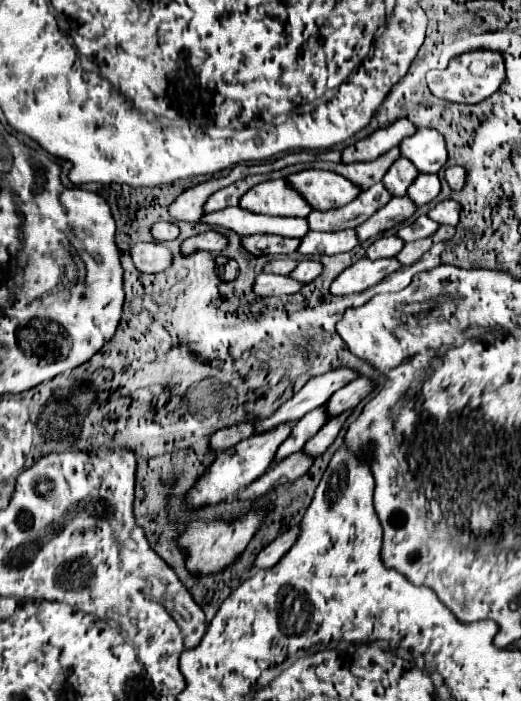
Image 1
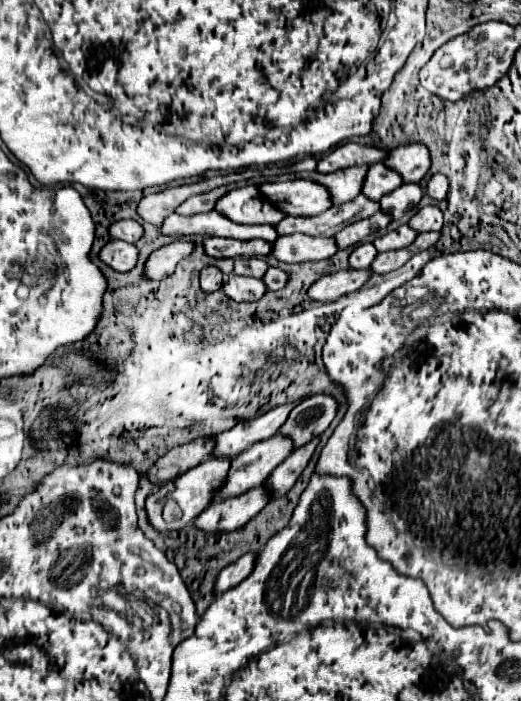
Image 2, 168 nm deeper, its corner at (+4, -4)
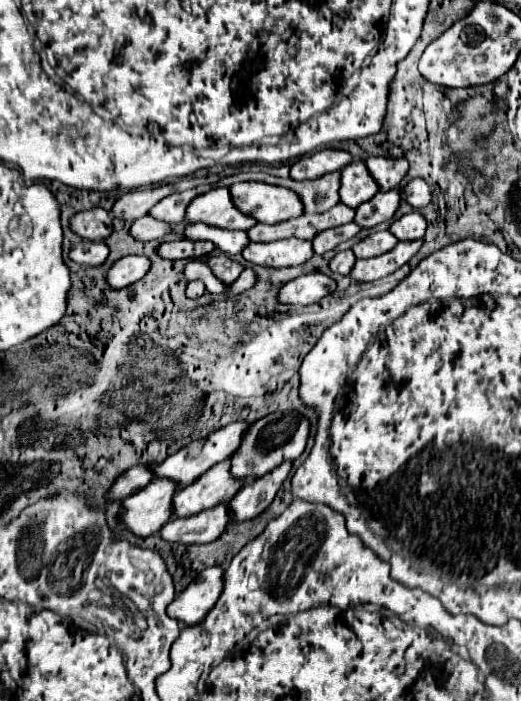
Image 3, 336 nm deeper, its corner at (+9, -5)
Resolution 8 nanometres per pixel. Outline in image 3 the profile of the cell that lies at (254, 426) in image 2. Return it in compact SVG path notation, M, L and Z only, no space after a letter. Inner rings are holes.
M233 421L233 423L229 423L229 425L225 425L225 427L217 429L217 431L213 431L211 435L193 441L191 445L179 449L177 453L169 455L163 463L159 463L155 467L155 475L157 477L175 479L181 487L187 487L197 477L201 477L205 471L209 471L215 463L221 463L223 459L227 459L229 455L233 455L241 447L241 441L243 441L243 437L245 437L245 433L247 433L249 427L251 427L251 423L247 423L247 421Z

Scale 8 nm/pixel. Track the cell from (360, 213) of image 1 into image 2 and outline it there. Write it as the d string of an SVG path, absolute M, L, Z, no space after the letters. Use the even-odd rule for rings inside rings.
M360 194L356 200L340 204L340 206L332 206L326 212L322 212L318 216L312 216L312 218L286 216L276 224L276 232L280 236L284 236L284 234L294 234L292 230L306 230L302 234L308 234L308 236L334 236L344 226L348 226L352 222L358 222L362 218L370 218L378 210L380 210L378 202L372 202L364 194Z

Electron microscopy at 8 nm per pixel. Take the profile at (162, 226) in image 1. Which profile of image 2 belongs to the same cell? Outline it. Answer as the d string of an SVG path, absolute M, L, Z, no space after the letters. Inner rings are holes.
M120 220L114 222L108 228L108 234L112 240L124 240L124 242L136 242L142 236L142 226L136 220Z

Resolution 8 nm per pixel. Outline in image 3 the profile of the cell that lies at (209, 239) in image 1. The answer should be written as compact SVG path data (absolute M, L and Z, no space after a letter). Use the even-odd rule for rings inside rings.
M127 255L127 257L119 259L115 263L115 267L111 267L111 271L107 273L107 283L115 289L129 287L131 283L137 283L139 279L143 279L149 269L151 269L151 259L149 257Z

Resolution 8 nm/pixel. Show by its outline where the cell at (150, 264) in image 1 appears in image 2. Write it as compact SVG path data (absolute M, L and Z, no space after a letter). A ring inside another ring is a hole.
M110 240L100 250L98 258L104 264L108 264L110 268L114 268L116 272L128 272L136 266L138 250L136 250L134 244L128 244L128 242L122 242L122 240Z

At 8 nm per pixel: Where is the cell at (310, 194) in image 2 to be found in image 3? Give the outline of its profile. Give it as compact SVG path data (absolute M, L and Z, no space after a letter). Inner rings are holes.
M235 183L229 189L235 205L259 223L281 223L303 215L303 201L291 189L267 183Z

